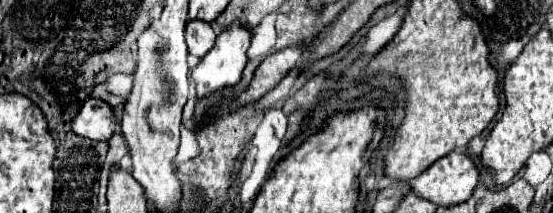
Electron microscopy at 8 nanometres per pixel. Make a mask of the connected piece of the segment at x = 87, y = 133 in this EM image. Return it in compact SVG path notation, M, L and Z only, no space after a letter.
M88 97L72 123L72 131L80 137L90 137L94 141L108 141L114 135L116 115L114 109L102 101Z

